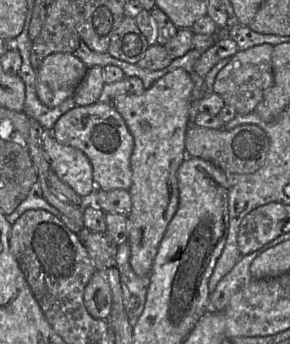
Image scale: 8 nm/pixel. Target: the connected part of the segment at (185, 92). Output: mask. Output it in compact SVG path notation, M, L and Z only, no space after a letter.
M176 68L159 78L140 95L126 94L113 104L123 117L134 140L130 157L132 184L129 194L132 208L127 216L130 266L140 277L149 276L166 228L179 202L177 170L185 159L185 139L193 82L183 68Z

